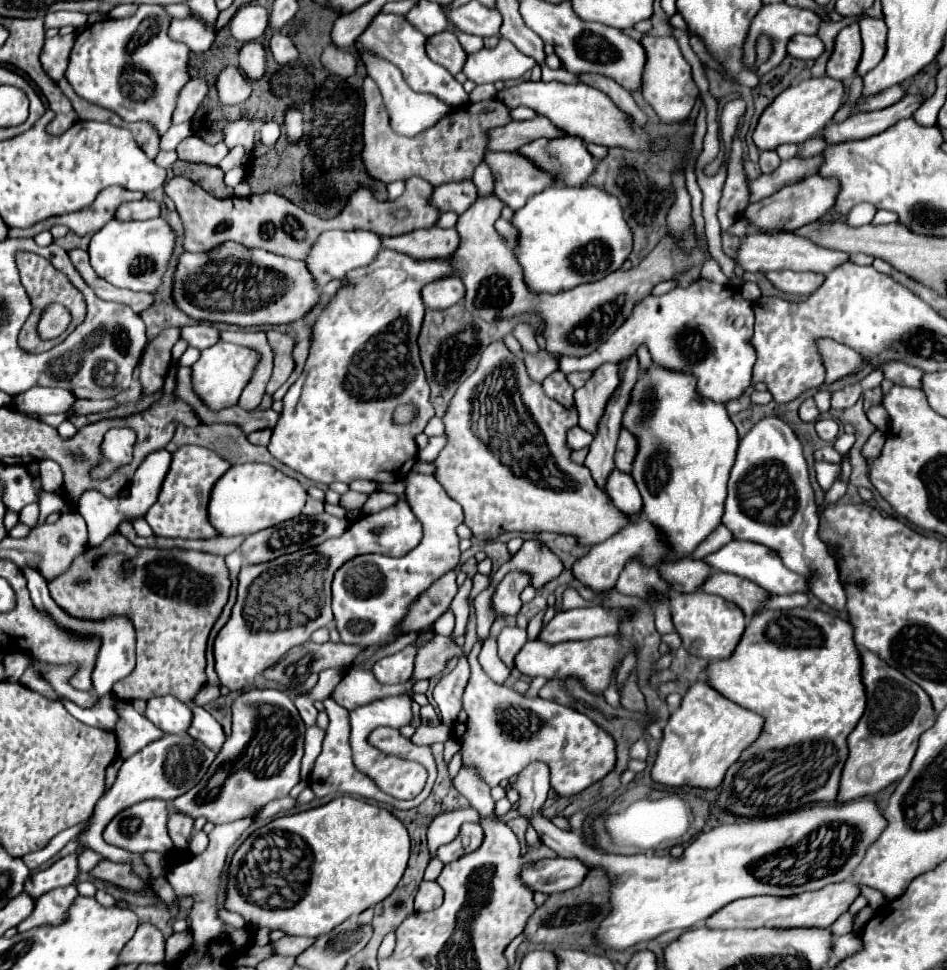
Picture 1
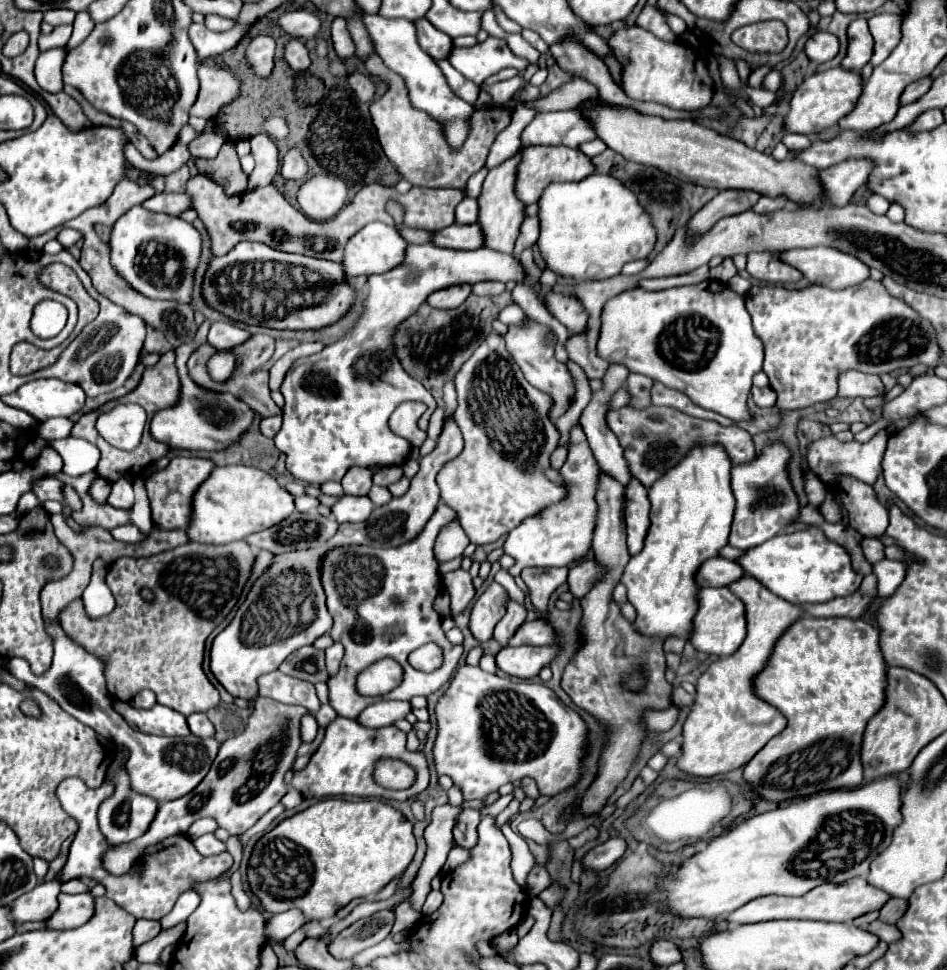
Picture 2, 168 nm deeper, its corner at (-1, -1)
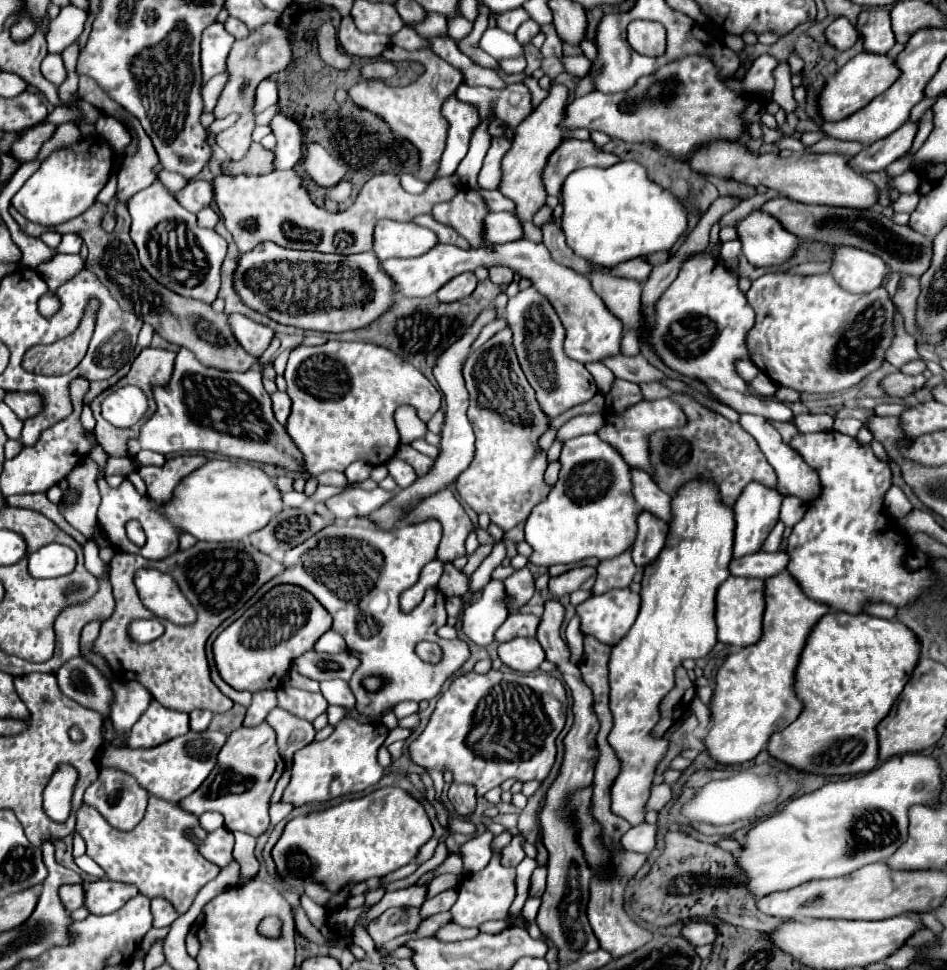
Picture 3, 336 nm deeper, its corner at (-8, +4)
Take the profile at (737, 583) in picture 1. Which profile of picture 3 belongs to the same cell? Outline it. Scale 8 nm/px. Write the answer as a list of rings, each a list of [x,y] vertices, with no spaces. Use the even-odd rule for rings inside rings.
[[[787,571],[765,583],[767,609],[761,641],[729,655],[715,677],[711,729],[705,745],[709,755],[723,765],[739,765],[755,759],[775,731],[785,729],[801,715],[803,703],[795,693],[795,669],[811,629],[829,611],[825,603],[809,599]]]

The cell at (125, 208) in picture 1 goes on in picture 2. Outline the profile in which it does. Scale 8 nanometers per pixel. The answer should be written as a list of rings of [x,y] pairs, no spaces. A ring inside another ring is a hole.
[[[158,192],[152,198],[144,200],[142,206],[152,212],[164,212],[164,214],[180,214],[182,210],[190,208],[190,198],[186,194],[168,194],[168,192]]]

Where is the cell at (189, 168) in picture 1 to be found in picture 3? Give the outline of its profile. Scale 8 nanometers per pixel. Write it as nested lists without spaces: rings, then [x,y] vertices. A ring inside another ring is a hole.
[[[253,143],[247,151],[247,155],[241,161],[225,161],[223,173],[225,175],[261,175],[271,173],[275,169],[273,165],[275,157],[273,151],[265,149],[261,143]]]

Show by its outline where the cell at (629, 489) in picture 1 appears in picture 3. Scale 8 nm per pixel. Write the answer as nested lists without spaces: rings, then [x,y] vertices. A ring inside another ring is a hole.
[[[643,511],[643,515],[639,515],[639,531],[631,549],[631,557],[639,569],[645,569],[657,559],[657,555],[665,547],[667,529],[669,525],[665,521],[659,521],[651,513]]]

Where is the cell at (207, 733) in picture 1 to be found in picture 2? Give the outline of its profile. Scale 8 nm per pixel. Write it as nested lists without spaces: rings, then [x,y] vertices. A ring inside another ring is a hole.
[[[204,712],[190,714],[190,716],[188,716],[188,726],[190,726],[190,732],[192,732],[194,736],[198,736],[198,738],[212,738],[214,732],[216,732]]]

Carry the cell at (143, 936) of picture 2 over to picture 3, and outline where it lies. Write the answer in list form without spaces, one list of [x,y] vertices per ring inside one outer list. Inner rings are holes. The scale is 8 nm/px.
[[[163,897],[151,899],[151,913],[153,913],[153,927],[157,927],[157,929],[169,927],[179,917],[179,913],[173,909],[173,905]]]

